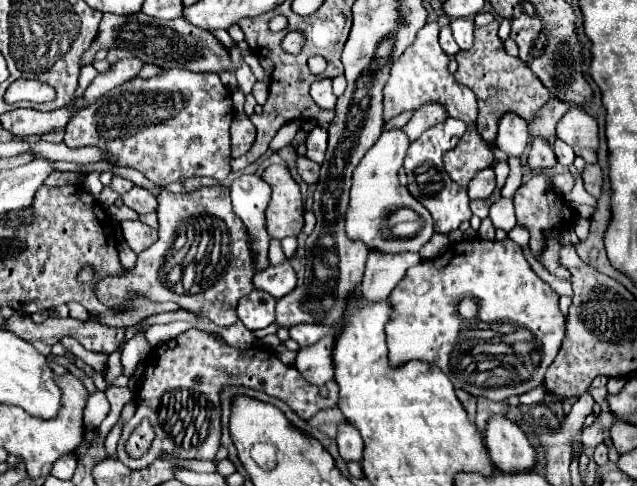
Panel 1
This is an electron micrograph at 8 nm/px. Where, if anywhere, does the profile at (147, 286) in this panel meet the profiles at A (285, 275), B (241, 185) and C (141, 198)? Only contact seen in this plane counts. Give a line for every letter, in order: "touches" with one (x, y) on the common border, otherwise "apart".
A: touches (252, 278)
B: touches (234, 211)
C: touches (157, 204)

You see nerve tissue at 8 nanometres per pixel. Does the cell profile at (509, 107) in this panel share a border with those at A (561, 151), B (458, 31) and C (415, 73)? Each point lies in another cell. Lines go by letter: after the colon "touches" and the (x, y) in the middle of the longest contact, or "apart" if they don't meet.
A: apart
B: touches (473, 41)
C: touches (471, 90)

